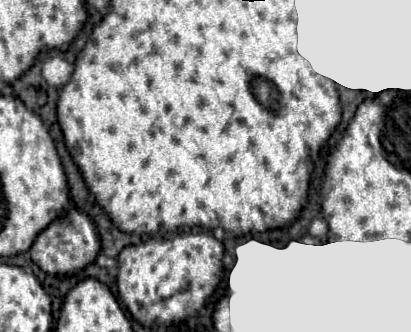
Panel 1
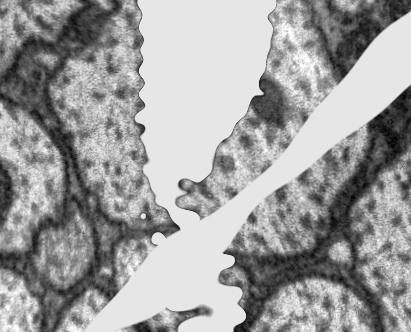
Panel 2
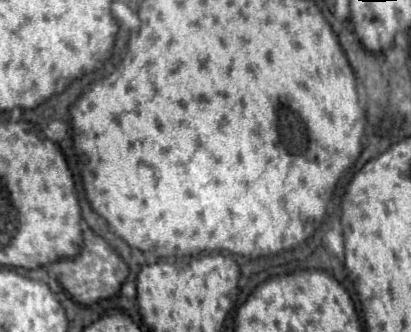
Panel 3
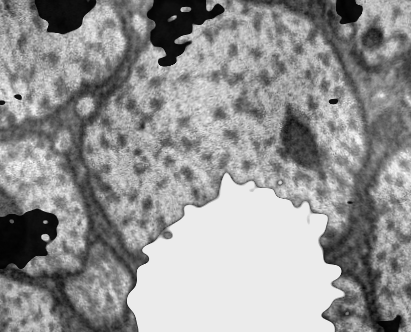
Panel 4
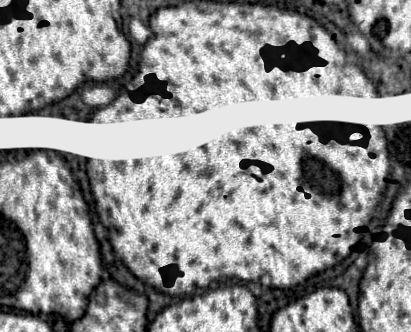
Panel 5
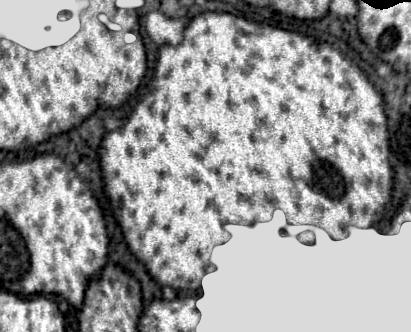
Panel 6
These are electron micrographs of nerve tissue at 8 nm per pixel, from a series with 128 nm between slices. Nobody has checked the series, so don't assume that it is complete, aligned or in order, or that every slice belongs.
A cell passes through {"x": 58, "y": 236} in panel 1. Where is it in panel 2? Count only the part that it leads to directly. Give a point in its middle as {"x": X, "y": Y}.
{"x": 65, "y": 255}

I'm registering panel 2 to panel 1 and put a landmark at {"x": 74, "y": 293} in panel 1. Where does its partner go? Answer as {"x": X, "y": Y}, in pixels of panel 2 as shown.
{"x": 64, "y": 291}

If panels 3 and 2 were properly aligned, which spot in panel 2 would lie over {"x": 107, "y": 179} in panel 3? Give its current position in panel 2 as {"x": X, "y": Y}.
{"x": 98, "y": 159}

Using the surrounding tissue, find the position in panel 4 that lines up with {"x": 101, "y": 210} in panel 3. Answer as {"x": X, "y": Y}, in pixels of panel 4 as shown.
{"x": 100, "y": 206}

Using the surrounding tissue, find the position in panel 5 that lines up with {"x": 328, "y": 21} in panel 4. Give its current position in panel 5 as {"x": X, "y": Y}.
{"x": 326, "y": 10}

